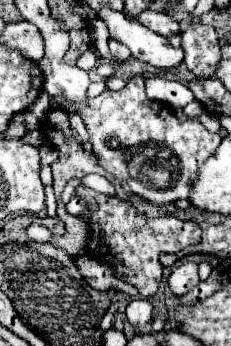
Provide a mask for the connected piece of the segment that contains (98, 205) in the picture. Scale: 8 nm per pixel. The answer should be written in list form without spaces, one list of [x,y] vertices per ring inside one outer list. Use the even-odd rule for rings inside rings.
[[[77,186],[77,196],[87,204],[87,210],[81,212],[81,218],[89,224],[89,242],[85,252],[107,264],[117,278],[135,286],[143,298],[153,296],[163,278],[159,256],[163,252],[181,252],[189,244],[197,244],[201,240],[201,230],[195,222],[183,222],[175,216],[147,218],[139,214],[131,202],[107,198],[85,186]]]

